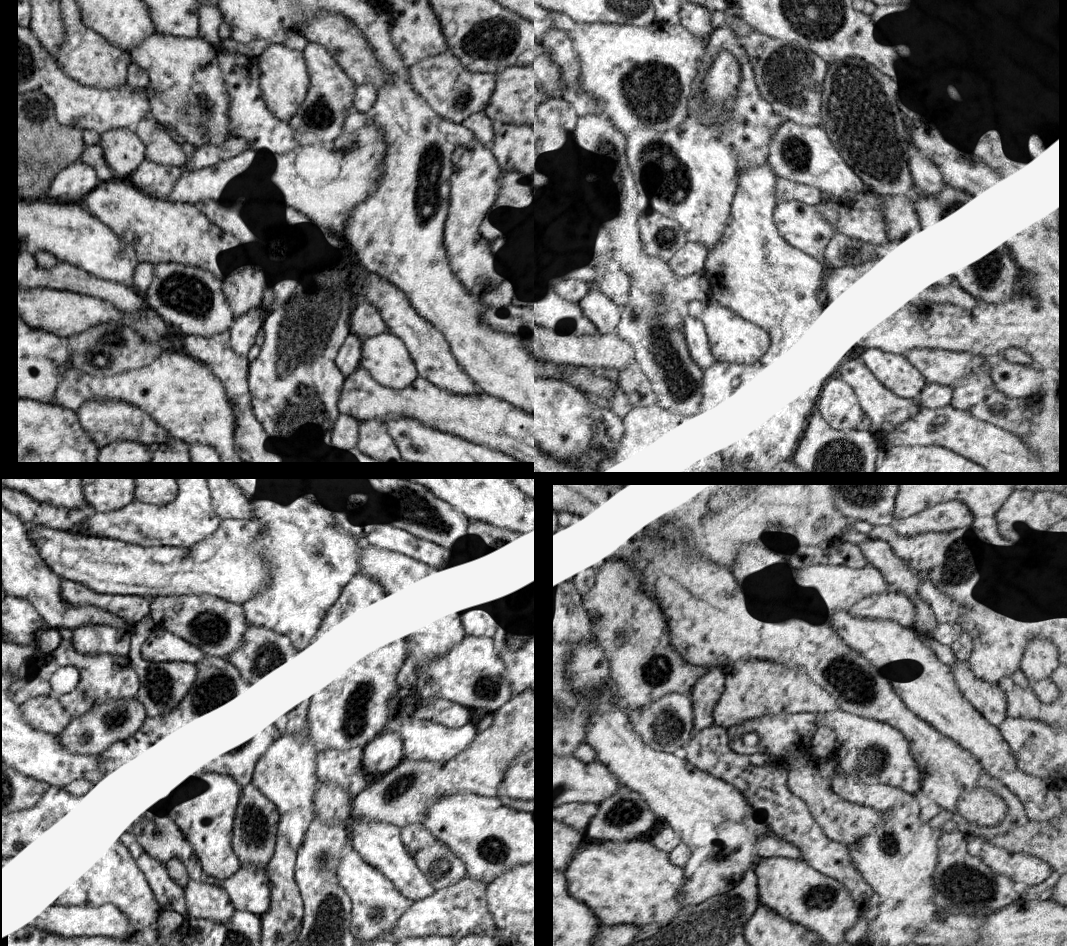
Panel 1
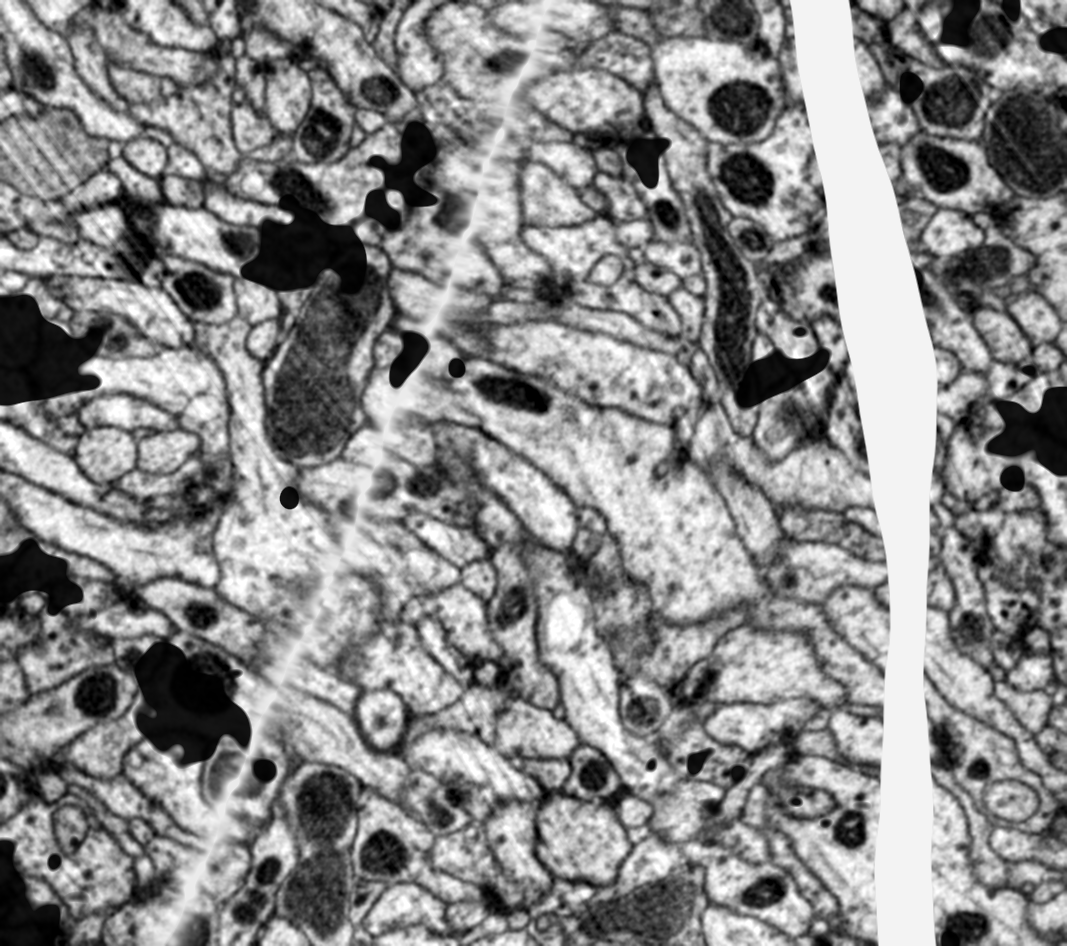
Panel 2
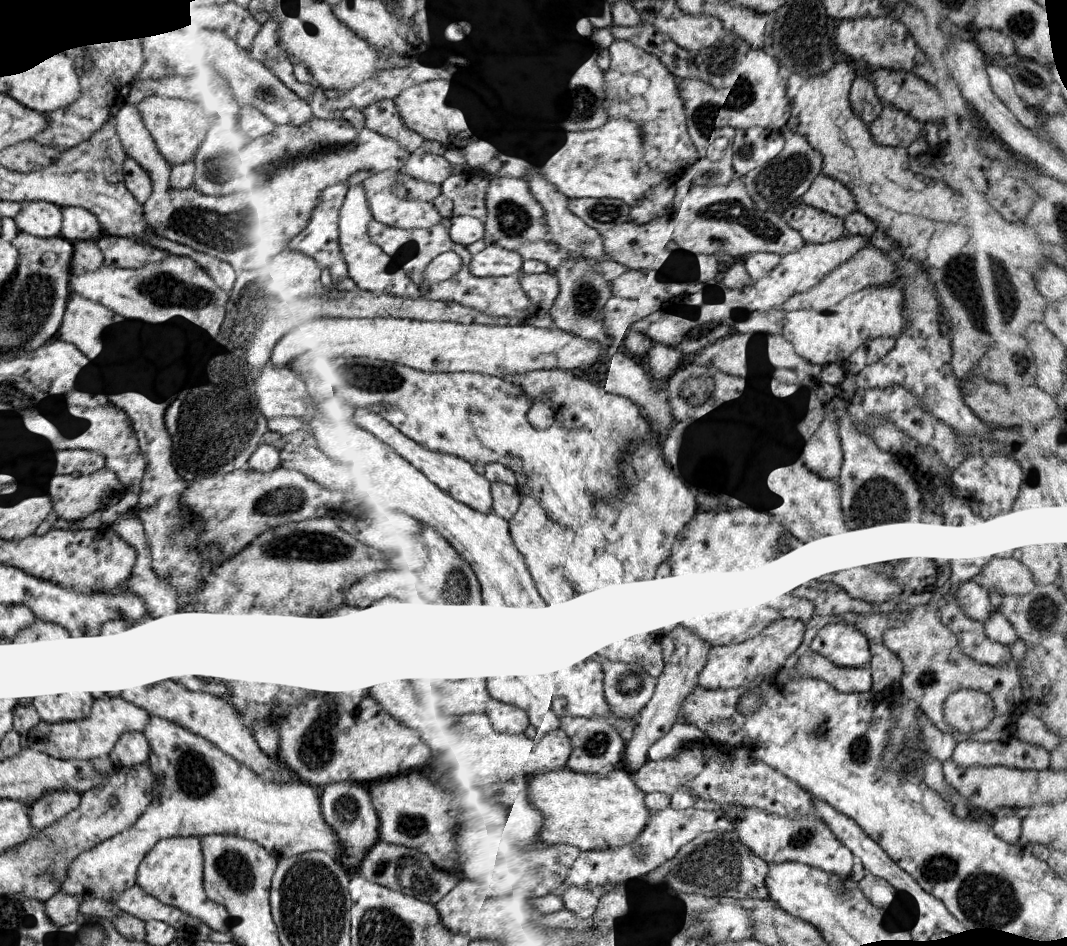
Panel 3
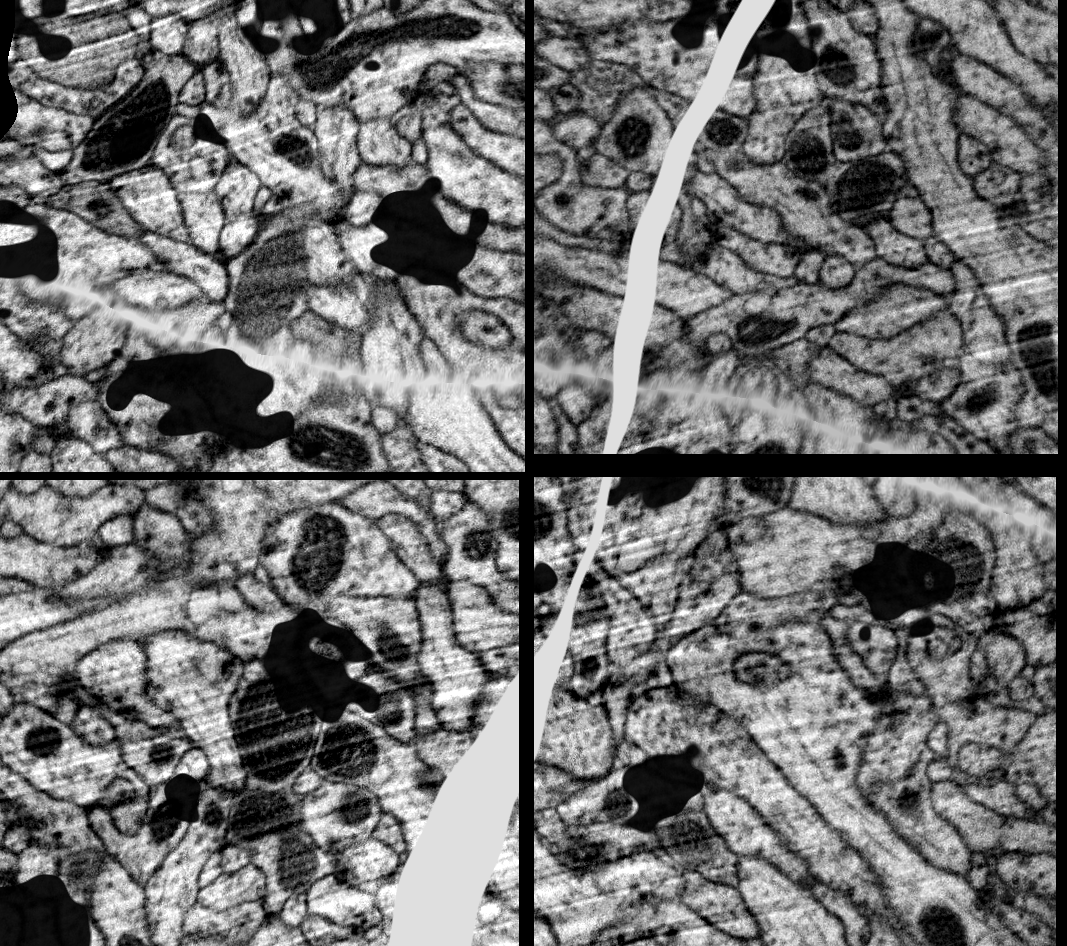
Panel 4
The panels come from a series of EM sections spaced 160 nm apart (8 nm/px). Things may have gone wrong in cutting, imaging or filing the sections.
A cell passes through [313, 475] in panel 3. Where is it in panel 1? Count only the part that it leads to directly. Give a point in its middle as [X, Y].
[376, 441]

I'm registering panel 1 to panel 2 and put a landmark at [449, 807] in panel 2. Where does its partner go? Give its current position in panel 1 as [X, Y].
[441, 858]

